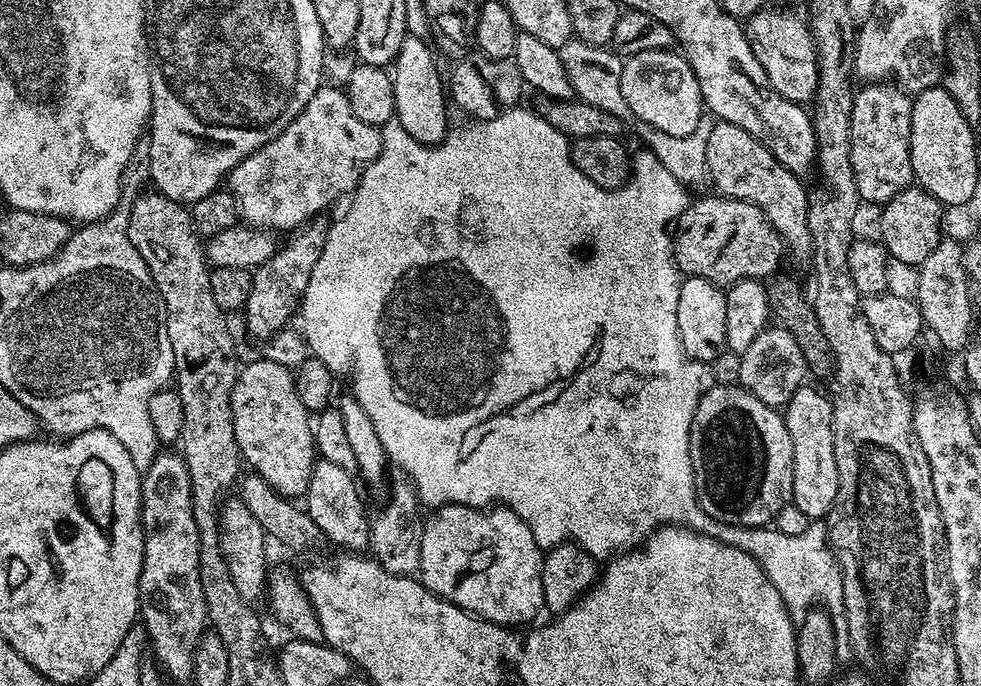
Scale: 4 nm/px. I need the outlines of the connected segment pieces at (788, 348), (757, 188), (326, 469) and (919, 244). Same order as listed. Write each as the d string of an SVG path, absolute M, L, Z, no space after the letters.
M769 326L750 342L750 347L739 353L740 380L739 387L745 388L758 402L766 402L766 406L780 410L794 398L799 388L805 387L808 376L809 357L802 354L798 342L794 342L794 334L779 326Z
M723 122L713 123L710 130L710 138L706 142L706 162L708 163L708 174L710 184L719 195L729 196L735 200L745 200L754 206L758 206L758 210L762 210L762 214L766 214L766 218L774 226L774 230L778 230L778 234L784 240L784 246L789 257L792 256L796 260L811 261L812 258L812 235L810 234L810 218L808 217L808 198L809 189L804 189L805 181L801 177L795 176L782 162L778 162L774 154L762 144L750 136L746 130L742 130L740 126L727 124Z
M317 459L310 474L310 486L306 493L306 511L314 524L318 526L324 540L333 540L340 550L352 554L360 554L368 548L368 530L370 527L370 512L364 509L364 500L356 489L357 481L353 473L333 466L331 462Z
M922 187L904 188L898 194L894 194L894 198L890 198L879 212L879 239L889 257L898 263L922 265L945 235L945 205L940 204L938 198L934 198L934 194Z

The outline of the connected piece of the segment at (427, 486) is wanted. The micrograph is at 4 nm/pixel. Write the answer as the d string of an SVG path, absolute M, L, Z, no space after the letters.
M505 107L498 112L496 117L489 120L469 119L467 121L469 124L462 125L460 132L449 131L447 136L438 144L423 144L415 141L396 118L383 125L378 158L356 183L356 191L351 193L350 199L347 201L349 204L348 209L344 212L344 217L341 220L336 218L331 221L331 228L326 234L322 256L315 263L314 272L310 275L309 285L306 286L302 303L299 305L298 316L304 319L302 335L307 344L307 351L322 362L326 362L326 366L333 374L348 372L352 368L351 395L355 396L357 402L362 406L362 410L366 410L366 414L370 416L370 422L374 422L374 430L378 430L378 438L382 438L382 446L386 450L389 461L395 467L397 464L405 472L401 473L407 477L412 487L415 488L421 505L467 504L470 508L481 510L487 509L489 506L503 506L514 510L514 514L518 514L518 518L522 518L526 522L526 526L530 526L530 534L534 534L534 542L538 542L538 546L542 550L556 548L559 544L568 541L585 548L598 562L607 561L613 556L619 556L622 552L639 548L658 528L665 526L689 528L691 532L700 532L704 536L712 536L716 540L721 540L723 544L729 544L738 550L746 550L746 554L750 554L762 566L762 570L770 578L770 582L774 582L774 590L778 590L778 594L782 594L782 602L787 606L793 617L803 618L808 613L809 608L817 602L822 602L823 607L832 616L832 625L837 637L847 637L848 623L846 622L846 606L842 594L840 566L835 555L830 551L828 530L823 523L809 523L808 529L797 536L782 534L772 526L743 528L733 524L723 524L714 518L710 518L710 514L706 514L706 510L702 510L702 506L698 502L696 483L694 482L694 466L690 462L690 426L698 402L714 386L714 379L712 380L713 365L703 360L689 360L680 341L680 335L678 334L678 294L682 283L682 273L676 266L676 259L672 257L672 232L670 231L676 220L688 209L690 203L689 189L682 182L678 182L678 178L674 178L674 174L670 174L670 170L666 170L666 166L662 166L662 162L658 162L658 158L647 146L641 147L641 152L633 151L631 153L632 170L628 181L623 186L620 188L598 186L594 182L590 182L590 178L586 178L586 174L582 174L582 170L578 170L578 166L572 161L572 146L569 138L555 129L539 111L531 112L528 108L520 107Z

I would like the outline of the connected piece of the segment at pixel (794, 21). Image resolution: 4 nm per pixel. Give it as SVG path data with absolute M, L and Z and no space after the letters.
M765 7L755 12L746 21L746 31L750 50L754 50L754 58L766 70L768 85L782 98L803 105L811 101L818 86L818 66L816 65L816 44L807 23L804 24L792 12L783 12L780 8Z

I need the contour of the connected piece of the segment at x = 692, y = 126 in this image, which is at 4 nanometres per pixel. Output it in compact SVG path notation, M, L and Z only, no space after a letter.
M663 48L627 57L620 70L620 89L633 117L663 133L685 137L693 133L703 119L704 107L698 78L694 78L694 70L679 51Z

